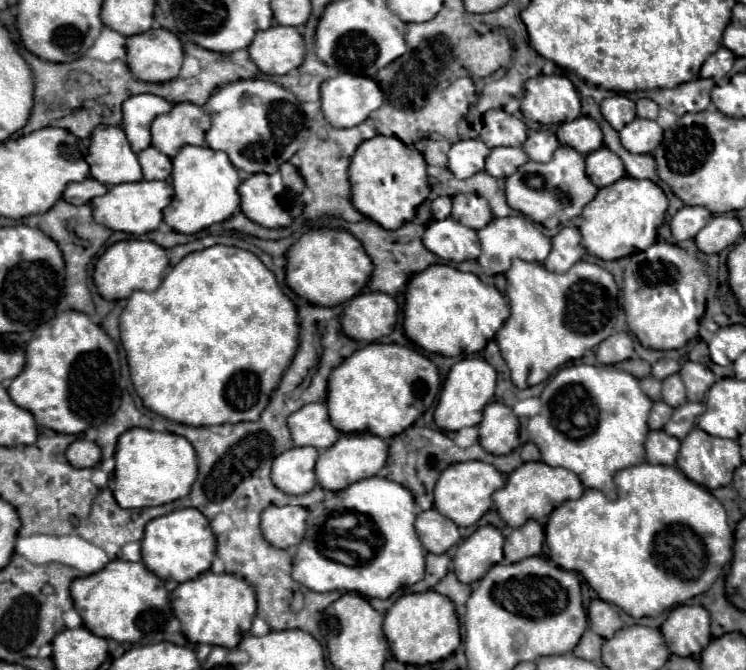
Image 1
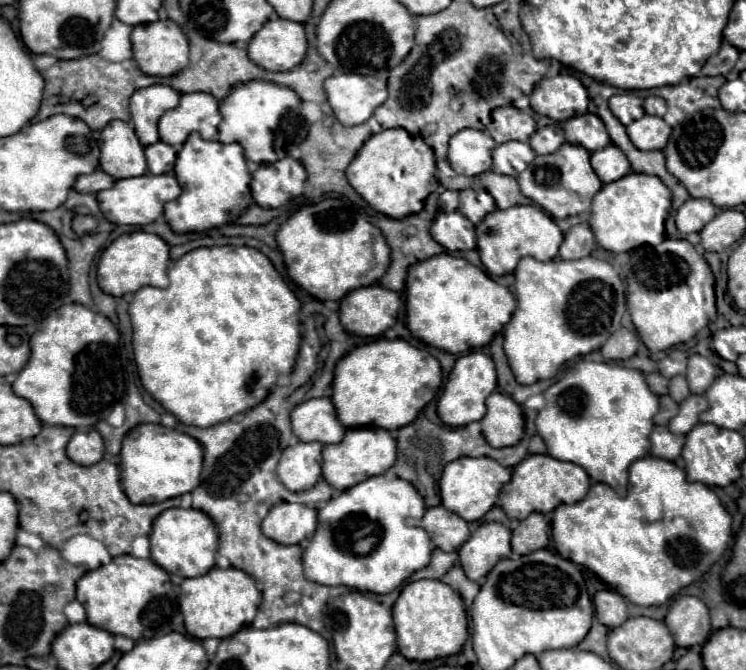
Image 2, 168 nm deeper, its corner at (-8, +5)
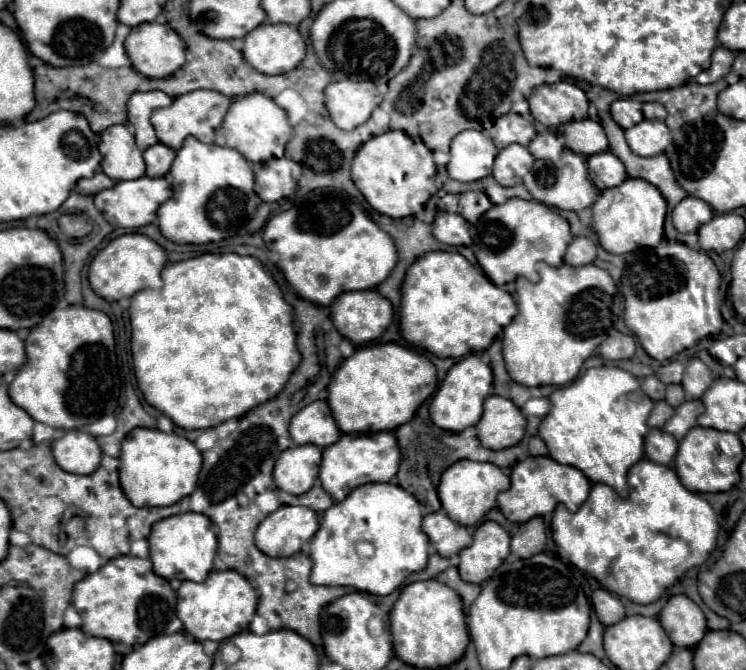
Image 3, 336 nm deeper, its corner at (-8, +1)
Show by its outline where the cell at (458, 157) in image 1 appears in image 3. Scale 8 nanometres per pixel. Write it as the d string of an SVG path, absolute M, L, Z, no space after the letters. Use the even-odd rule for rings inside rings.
M466 129L452 139L452 161L448 161L448 175L456 181L478 181L492 173L498 149L486 133Z

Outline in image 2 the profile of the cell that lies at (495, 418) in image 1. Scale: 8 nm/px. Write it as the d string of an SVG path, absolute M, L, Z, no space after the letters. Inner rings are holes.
M494 391L486 399L486 415L482 417L482 435L492 447L516 445L524 435L522 407L508 395Z

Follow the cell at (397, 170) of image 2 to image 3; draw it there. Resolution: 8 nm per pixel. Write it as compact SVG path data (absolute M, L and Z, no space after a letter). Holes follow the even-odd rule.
M386 131L372 137L358 149L352 161L352 181L370 203L382 215L392 219L416 215L424 203L438 191L434 183L436 165L422 165L420 155L414 149L414 141L404 131Z

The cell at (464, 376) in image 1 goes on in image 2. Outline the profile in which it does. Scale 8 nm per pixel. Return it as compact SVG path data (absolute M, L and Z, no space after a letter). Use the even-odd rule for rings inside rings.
M472 351L468 355L458 357L454 369L448 375L448 381L444 385L444 391L438 399L438 417L442 423L450 427L464 427L472 421L480 421L486 413L486 397L496 389L496 369L494 361L482 353L482 351Z

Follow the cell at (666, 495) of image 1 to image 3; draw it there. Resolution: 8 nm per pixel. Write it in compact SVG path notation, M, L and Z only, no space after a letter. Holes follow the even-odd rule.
M650 459L638 461L630 467L628 485L628 499L618 497L608 485L596 483L590 491L590 497L578 511L572 513L564 505L558 505L552 517L552 539L556 543L558 556L564 563L570 563L586 573L590 569L602 583L602 587L608 587L616 595L626 597L634 603L648 605L658 601L668 587L672 587L686 575L688 569L702 565L710 557L716 547L720 525L712 505L700 493L688 491L678 481L674 469L666 465L658 465Z

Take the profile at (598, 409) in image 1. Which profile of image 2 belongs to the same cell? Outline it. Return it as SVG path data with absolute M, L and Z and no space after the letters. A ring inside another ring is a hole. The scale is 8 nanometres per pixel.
M578 361L568 367L566 373L544 391L546 407L536 417L538 435L544 439L546 449L550 441L550 455L560 461L570 461L586 469L592 481L610 485L618 495L626 495L628 485L628 467L648 455L650 441L648 435L654 427L652 417L658 413L658 395L646 385L644 373L628 369L616 363L596 363L596 361Z

